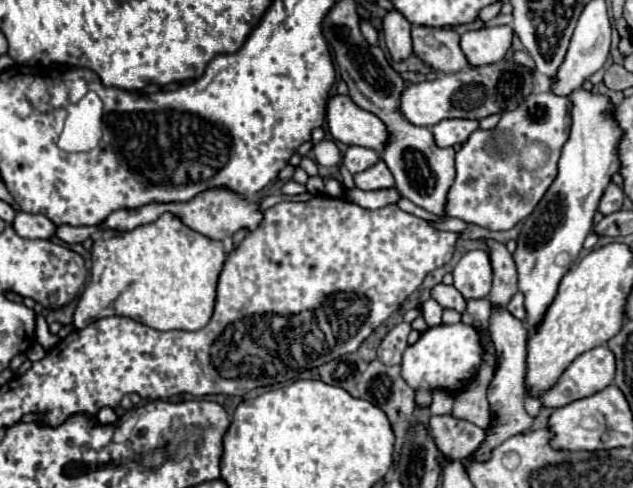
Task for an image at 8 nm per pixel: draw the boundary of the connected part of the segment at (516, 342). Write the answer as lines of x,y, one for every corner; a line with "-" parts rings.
492,305
490,311
490,337
496,345
496,353
498,353
498,371
494,373
494,379
488,387
488,403
490,403
490,411
492,411
492,421
490,425
484,429
486,431
486,439
482,441
482,445
472,453
474,461
488,461
492,451
504,443
508,437
518,435
528,431
528,427
532,425
532,417
526,413
524,409
524,377
526,377
526,343
528,343
528,329
526,325
516,319
506,307
498,307

